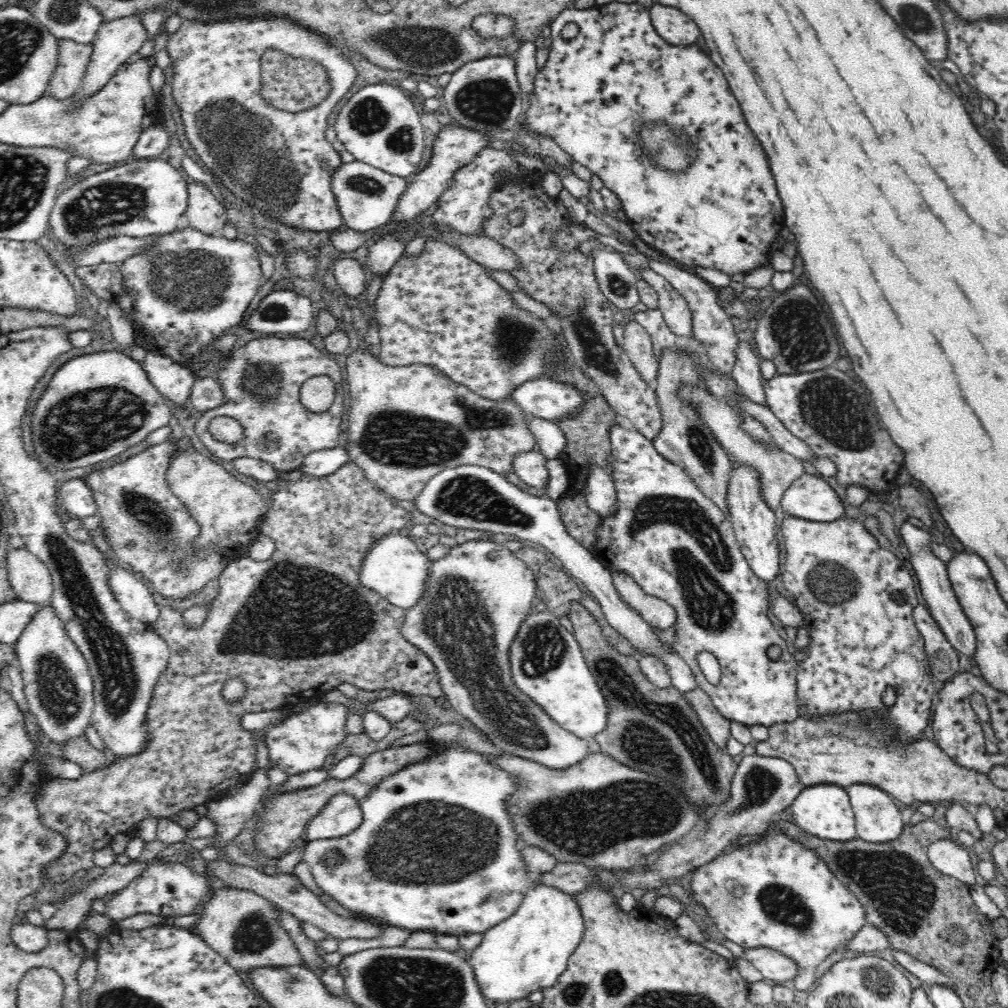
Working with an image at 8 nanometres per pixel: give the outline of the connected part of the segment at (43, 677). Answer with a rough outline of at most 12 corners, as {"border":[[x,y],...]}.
{"border":[[51,602],[14,643],[42,737],[85,734],[95,706],[84,655]]}

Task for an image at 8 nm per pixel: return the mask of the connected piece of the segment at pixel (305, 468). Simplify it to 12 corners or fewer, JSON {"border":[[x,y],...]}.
{"border":[[345,445],[311,452],[300,470],[322,477],[350,462]]}

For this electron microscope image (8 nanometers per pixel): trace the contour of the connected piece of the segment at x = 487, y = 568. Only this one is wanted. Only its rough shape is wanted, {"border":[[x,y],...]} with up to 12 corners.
{"border":[[508,548],[431,562],[400,635],[504,754],[562,770],[588,754],[512,681],[537,602]]}

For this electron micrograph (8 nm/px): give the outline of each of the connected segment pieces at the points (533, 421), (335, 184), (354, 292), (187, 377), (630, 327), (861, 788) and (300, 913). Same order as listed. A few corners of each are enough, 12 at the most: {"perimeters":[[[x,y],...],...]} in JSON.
{"perimeters":[[[529,417],[542,454],[563,456],[567,438],[552,421]],[[360,161],[330,168],[343,223],[392,223],[408,179]],[[355,259],[333,265],[339,292],[357,298],[366,292],[366,272]],[[149,351],[143,369],[160,394],[187,410],[188,367]],[[635,320],[624,326],[624,350],[653,384],[659,359],[651,336]],[[871,784],[845,789],[857,838],[884,843],[904,822],[892,796]],[[222,858],[206,871],[254,891],[336,940],[376,938],[380,925],[328,910],[296,875]]]}

